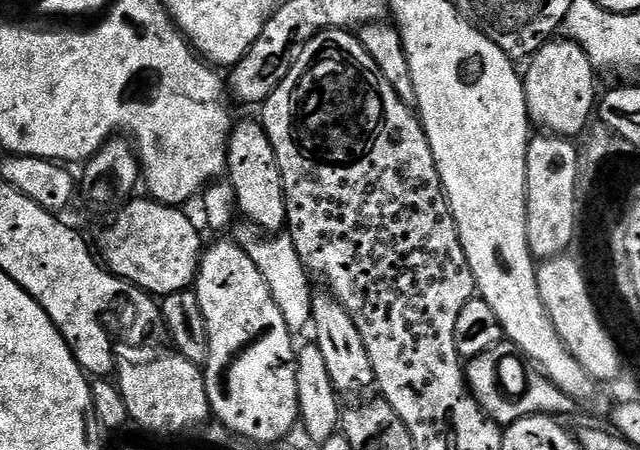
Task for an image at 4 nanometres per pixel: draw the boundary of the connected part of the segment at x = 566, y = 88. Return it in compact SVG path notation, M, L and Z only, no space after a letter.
M552 39L547 41L529 59L531 65L525 69L523 90L527 96L527 111L536 126L544 125L556 137L575 139L592 124L593 114L597 109L597 93L595 97L596 66L591 64L589 55L579 44L570 39Z

